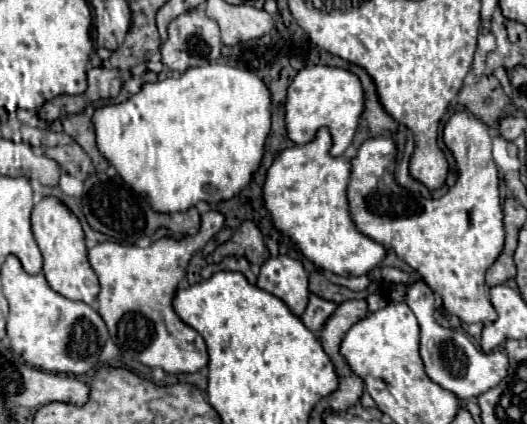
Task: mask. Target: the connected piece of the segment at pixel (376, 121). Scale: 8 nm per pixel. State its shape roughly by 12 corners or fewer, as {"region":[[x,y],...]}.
{"region":[[332,56],[332,66],[362,78],[366,114],[372,134],[390,134],[398,122],[382,108],[372,78],[356,64]]}

